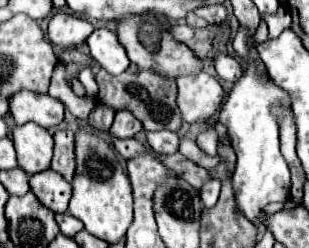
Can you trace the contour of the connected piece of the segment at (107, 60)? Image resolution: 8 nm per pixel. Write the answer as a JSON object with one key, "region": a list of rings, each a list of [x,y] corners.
{"region":[[[106,27],[94,29],[94,33],[86,39],[86,43],[90,47],[90,55],[108,73],[120,75],[122,71],[128,69],[128,65],[130,65],[128,55],[126,55],[124,47],[120,45],[120,41],[118,41],[118,37],[116,37],[114,31],[110,31]]]}

